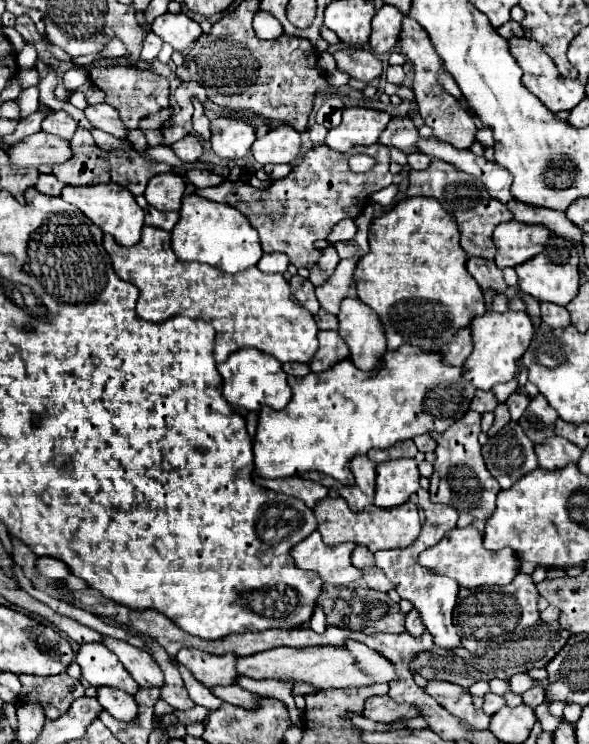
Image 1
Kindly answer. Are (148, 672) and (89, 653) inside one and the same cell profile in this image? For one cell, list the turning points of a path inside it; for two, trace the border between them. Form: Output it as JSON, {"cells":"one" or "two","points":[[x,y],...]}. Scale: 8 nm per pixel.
{"cells":"two","points":[[103,643],[108,650],[116,654],[118,660],[122,662],[124,668],[138,683],[139,687]]}

